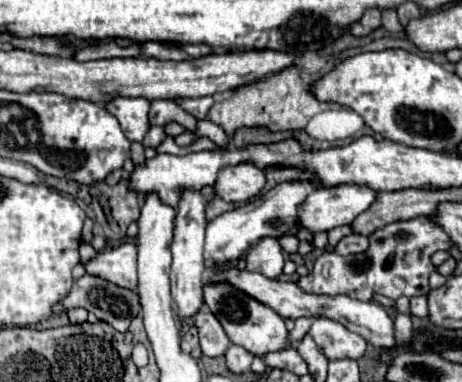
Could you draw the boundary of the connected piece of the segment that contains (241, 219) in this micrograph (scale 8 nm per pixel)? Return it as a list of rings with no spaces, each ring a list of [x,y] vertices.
[[[317,179],[285,181],[285,183],[279,183],[273,189],[269,189],[265,195],[209,221],[207,223],[207,239],[205,239],[207,269],[237,261],[251,245],[255,245],[263,237],[281,239],[281,237],[293,233],[299,227],[299,207],[305,203],[305,197],[319,187],[321,187],[321,183]]]

